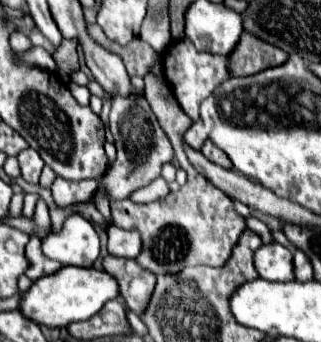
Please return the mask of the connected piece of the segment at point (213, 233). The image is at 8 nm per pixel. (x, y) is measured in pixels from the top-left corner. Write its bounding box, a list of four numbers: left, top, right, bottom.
[110,146,246,274]

